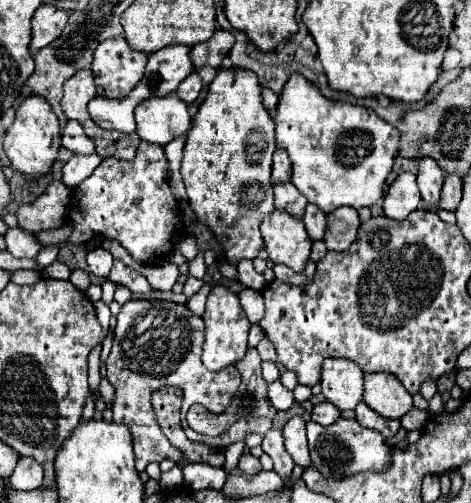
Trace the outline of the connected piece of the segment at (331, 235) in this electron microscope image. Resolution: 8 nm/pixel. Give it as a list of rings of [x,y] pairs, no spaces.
[[[339,207],[331,215],[327,215],[327,231],[323,237],[327,249],[347,251],[357,239],[359,225],[361,221],[353,207]]]

